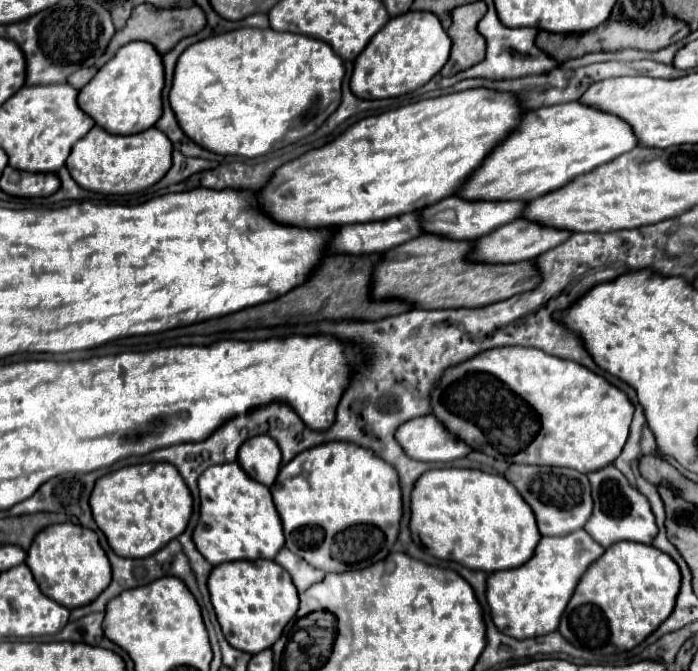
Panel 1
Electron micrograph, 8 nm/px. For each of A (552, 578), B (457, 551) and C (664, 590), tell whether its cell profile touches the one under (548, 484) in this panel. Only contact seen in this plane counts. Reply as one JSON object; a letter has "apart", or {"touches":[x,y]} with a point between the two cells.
{"A":{"touches":[562,535]},"B":{"touches":[523,500]},"C":"apart"}

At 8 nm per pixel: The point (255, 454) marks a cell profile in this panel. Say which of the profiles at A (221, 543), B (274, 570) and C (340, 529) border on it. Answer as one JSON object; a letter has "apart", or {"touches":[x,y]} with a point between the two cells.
{"A":{"touches":[250,476]},"B":"apart","C":{"touches":[275,477]}}

